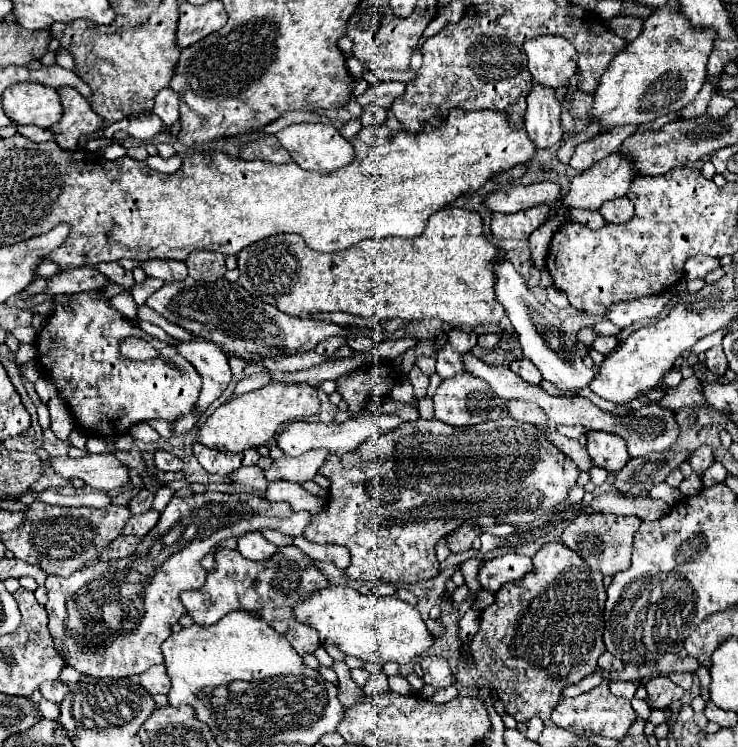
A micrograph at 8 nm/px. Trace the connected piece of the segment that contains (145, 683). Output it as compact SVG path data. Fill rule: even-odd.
M156 665L152 669L148 669L146 673L140 675L140 685L148 691L148 693L168 693L170 689L170 679L166 677L164 665Z

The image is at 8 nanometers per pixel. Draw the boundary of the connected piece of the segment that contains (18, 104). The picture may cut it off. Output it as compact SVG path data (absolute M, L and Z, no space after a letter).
M40 83L12 85L2 95L6 117L16 125L36 125L50 129L62 117L62 105L56 89Z

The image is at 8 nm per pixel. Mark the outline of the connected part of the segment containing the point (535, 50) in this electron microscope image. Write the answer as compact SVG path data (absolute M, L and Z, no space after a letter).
M542 35L526 41L528 71L534 83L542 87L560 89L570 83L576 73L578 53L570 41L558 35Z

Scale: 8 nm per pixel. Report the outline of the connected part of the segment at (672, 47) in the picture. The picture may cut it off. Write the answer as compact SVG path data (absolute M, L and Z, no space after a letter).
M664 5L656 9L650 17L646 17L644 31L632 43L628 43L626 49L618 53L610 61L610 67L602 73L600 85L594 93L590 121L598 121L602 129L612 129L618 125L646 125L656 121L658 117L676 113L682 107L686 107L706 81L706 65L708 65L708 55L712 53L712 45L716 39L714 35L716 35L714 29L694 27L684 17L680 5Z

